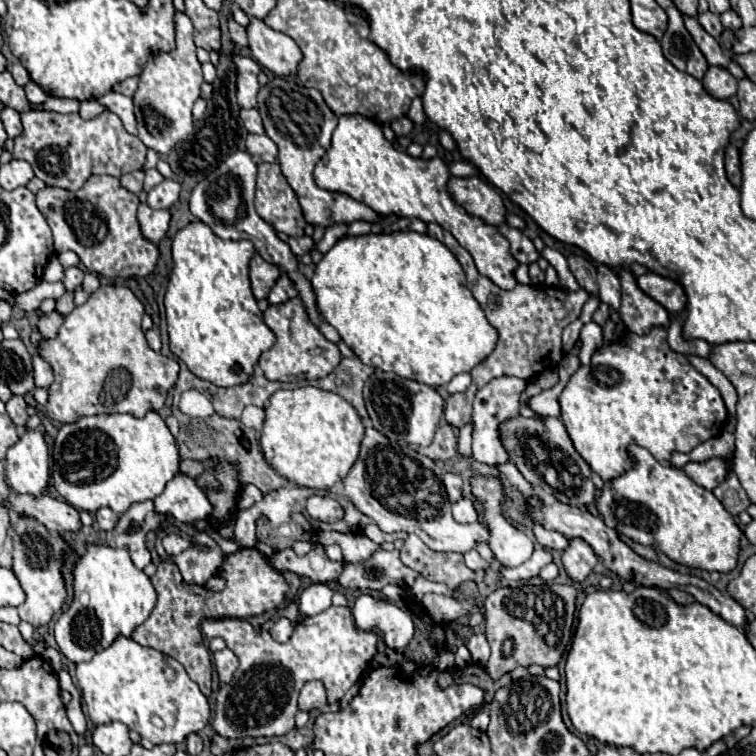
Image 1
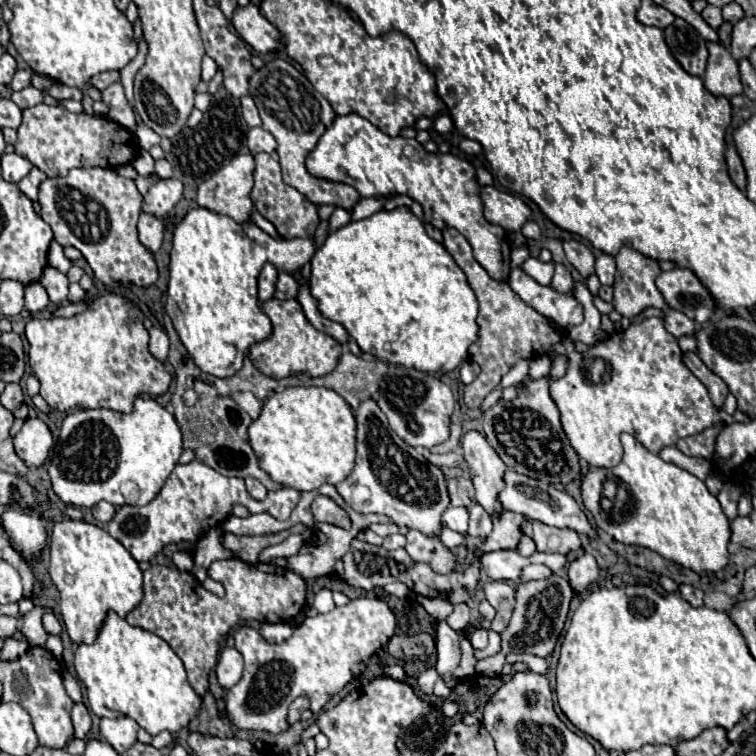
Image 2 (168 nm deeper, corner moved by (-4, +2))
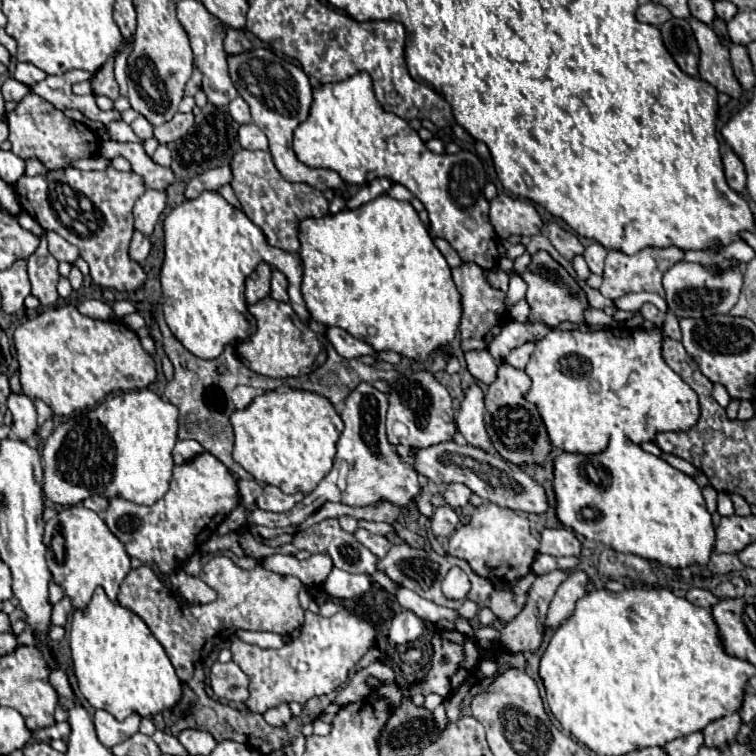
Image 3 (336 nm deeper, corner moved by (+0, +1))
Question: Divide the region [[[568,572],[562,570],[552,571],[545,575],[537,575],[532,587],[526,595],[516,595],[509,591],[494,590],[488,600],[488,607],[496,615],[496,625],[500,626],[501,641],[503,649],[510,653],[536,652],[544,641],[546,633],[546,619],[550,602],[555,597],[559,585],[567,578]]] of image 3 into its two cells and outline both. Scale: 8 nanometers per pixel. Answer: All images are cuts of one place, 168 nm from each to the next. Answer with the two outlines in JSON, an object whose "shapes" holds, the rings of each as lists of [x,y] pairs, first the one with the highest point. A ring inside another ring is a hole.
{"shapes":[[[[562,570],[552,571],[545,575],[537,575],[535,581],[532,583],[532,587],[528,589],[527,600],[524,608],[520,610],[518,615],[515,615],[514,619],[510,623],[503,627],[500,627],[501,641],[500,644],[503,649],[508,650],[510,653],[522,653],[536,652],[540,650],[540,646],[544,641],[544,633],[546,633],[546,619],[550,602],[555,597],[555,593],[558,590],[559,585],[567,578],[568,572]]],[[[494,590],[488,600],[488,607],[496,615],[496,625],[503,627],[514,619],[524,608],[526,595],[516,595],[509,591]]]]}

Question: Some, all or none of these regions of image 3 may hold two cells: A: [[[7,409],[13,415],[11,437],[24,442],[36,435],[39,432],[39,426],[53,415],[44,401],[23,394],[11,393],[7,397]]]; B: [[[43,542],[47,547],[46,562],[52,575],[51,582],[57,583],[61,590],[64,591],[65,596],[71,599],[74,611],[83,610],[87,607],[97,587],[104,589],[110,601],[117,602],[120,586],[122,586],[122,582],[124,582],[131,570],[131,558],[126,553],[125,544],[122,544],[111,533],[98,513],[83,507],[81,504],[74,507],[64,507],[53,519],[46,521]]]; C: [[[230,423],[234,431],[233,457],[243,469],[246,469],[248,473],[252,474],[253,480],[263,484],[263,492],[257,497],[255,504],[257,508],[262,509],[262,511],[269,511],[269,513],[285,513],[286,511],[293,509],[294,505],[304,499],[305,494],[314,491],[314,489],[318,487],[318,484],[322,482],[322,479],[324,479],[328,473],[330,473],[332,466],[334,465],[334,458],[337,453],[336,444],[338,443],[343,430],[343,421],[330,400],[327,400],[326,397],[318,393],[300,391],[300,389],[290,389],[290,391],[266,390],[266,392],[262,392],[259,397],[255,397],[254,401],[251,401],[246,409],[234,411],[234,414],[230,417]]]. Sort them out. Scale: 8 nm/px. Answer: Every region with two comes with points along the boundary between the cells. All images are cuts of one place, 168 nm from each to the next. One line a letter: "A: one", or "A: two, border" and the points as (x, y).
A: two, border (31, 398), (36, 412), (39, 425)
B: one
C: two, border (263, 484), (273, 484), (287, 494), (293, 492), (304, 494)

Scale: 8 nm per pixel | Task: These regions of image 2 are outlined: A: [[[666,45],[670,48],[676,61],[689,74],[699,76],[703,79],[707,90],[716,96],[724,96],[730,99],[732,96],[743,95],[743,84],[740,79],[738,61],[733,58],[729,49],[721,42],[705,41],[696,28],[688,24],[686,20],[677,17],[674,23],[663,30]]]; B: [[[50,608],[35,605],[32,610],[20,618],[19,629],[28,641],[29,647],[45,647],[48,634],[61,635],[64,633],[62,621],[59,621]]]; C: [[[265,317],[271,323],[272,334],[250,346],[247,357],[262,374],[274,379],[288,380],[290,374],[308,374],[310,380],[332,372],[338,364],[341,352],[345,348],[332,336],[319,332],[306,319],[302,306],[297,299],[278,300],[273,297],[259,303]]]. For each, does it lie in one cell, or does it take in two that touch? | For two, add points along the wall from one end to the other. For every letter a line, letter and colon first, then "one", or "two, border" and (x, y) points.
A: two, border (707, 41), (705, 46), (708, 54), (703, 78)
B: two, border (51, 613), (47, 612), (42, 617), (43, 628), (47, 634)
C: one

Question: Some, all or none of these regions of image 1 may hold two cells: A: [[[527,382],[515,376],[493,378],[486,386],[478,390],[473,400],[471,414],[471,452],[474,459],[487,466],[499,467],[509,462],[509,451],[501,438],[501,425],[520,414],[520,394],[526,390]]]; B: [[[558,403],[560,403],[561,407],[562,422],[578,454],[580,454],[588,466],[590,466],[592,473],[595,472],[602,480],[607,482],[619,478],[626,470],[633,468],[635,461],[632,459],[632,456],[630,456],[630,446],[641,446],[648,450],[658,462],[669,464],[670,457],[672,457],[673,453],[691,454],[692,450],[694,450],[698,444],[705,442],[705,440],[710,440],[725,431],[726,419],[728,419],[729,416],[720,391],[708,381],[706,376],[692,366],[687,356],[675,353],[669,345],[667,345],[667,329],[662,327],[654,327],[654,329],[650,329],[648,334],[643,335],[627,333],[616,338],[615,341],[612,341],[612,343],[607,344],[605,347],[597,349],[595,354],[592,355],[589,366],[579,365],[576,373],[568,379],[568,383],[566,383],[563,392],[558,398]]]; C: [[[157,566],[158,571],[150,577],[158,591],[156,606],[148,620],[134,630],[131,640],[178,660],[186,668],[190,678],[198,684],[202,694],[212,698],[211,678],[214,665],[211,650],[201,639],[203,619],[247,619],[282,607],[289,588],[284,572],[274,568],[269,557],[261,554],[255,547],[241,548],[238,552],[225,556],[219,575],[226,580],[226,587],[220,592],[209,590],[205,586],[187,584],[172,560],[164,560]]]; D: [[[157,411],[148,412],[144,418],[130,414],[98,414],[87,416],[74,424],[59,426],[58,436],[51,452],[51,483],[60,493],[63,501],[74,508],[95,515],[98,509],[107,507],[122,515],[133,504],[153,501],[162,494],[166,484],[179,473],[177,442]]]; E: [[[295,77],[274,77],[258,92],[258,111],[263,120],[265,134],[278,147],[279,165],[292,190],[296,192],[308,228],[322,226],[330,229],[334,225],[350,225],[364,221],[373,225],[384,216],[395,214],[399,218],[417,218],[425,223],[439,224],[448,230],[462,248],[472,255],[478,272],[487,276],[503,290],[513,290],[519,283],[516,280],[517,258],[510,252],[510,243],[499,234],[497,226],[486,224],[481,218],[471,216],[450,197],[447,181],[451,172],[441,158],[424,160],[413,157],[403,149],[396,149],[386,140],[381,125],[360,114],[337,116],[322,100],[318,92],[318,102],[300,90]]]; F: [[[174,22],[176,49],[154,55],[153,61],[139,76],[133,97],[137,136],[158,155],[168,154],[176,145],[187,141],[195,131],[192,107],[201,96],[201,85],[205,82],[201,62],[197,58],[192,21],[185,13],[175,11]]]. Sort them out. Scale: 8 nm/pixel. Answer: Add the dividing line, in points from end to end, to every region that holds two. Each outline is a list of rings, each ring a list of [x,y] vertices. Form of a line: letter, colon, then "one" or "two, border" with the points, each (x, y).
A: one
B: one
C: one
D: one
E: two, border (339, 117), (330, 147), (313, 169), (313, 179), (323, 189), (345, 193), (383, 216)
F: one

